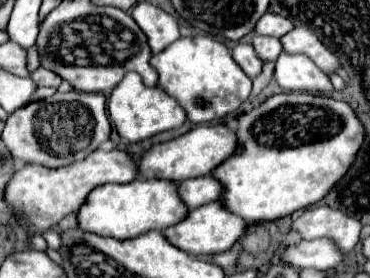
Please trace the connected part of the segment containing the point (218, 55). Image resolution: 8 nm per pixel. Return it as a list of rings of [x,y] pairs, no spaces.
[[[211,35],[179,37],[149,61],[157,75],[159,85],[185,109],[191,123],[207,123],[233,113],[251,93],[251,79],[233,61],[231,51]]]

